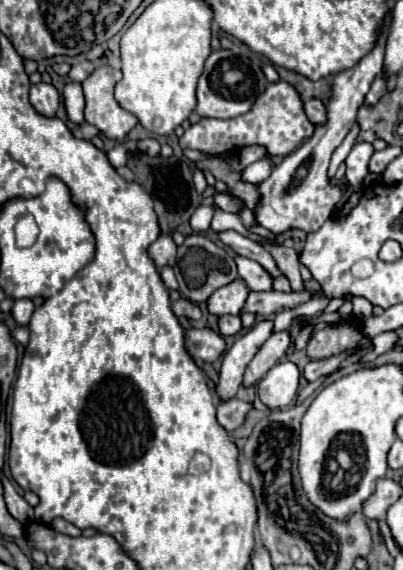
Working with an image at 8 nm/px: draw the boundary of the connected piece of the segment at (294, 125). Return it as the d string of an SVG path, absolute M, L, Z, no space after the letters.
M285 81L269 83L265 91L257 97L251 111L233 119L199 119L193 123L183 137L179 139L181 149L197 149L207 157L219 157L235 153L235 149L245 149L249 145L261 145L269 155L285 157L293 153L303 141L307 141L315 131L315 125L309 123L299 93Z

